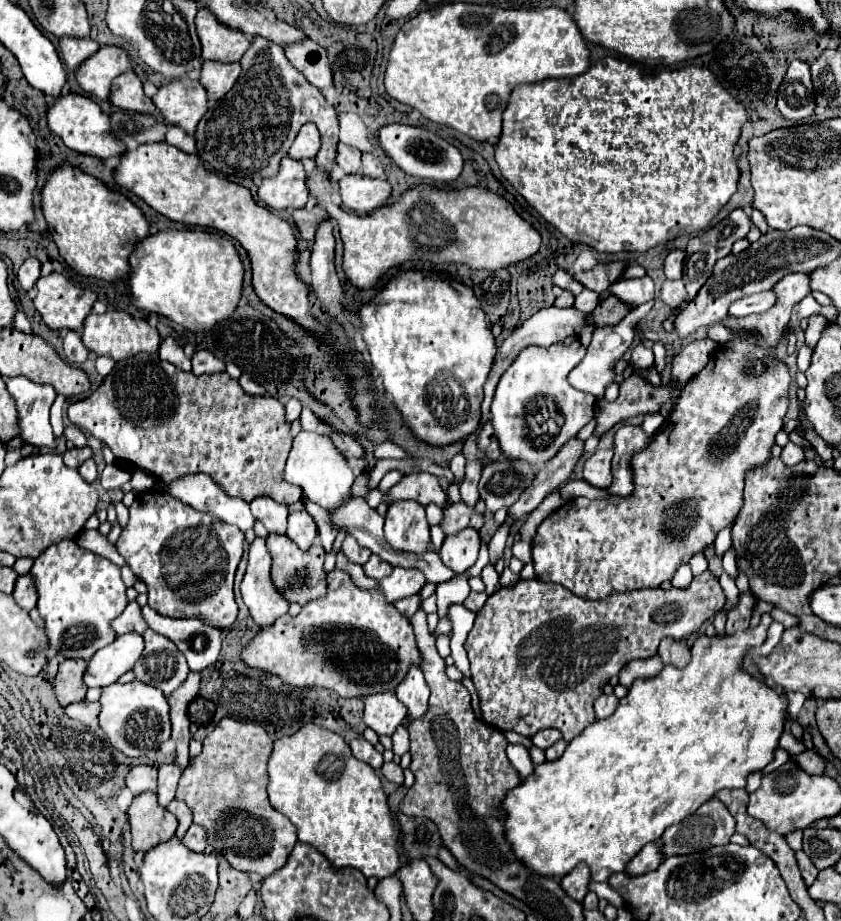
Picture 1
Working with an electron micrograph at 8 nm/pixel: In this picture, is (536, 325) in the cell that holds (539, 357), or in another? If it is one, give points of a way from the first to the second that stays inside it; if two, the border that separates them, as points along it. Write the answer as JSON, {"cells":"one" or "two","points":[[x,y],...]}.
{"cells":"two","points":[[496,391],[501,376],[513,364],[517,354],[525,346],[537,345],[547,347],[555,345],[555,342],[563,341],[568,337],[579,337]]}

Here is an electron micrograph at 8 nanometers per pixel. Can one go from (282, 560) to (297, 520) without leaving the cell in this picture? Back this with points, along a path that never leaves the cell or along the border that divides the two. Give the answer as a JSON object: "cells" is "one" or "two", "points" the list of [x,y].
{"cells":"two","points":[[286,535],[297,546],[299,546],[301,550],[304,551],[310,550],[317,543]]}

